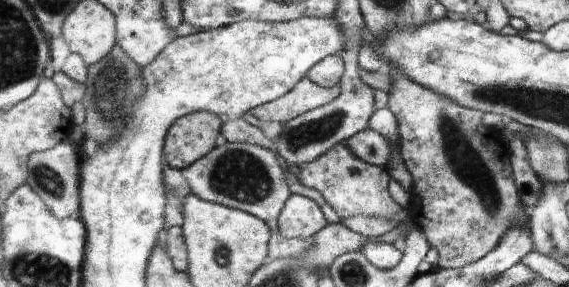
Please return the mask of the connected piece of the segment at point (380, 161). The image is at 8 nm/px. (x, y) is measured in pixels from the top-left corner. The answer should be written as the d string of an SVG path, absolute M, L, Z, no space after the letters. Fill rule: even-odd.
M369 129L358 131L348 139L347 146L360 160L377 167L385 167L390 161L389 154L395 153L393 143Z

